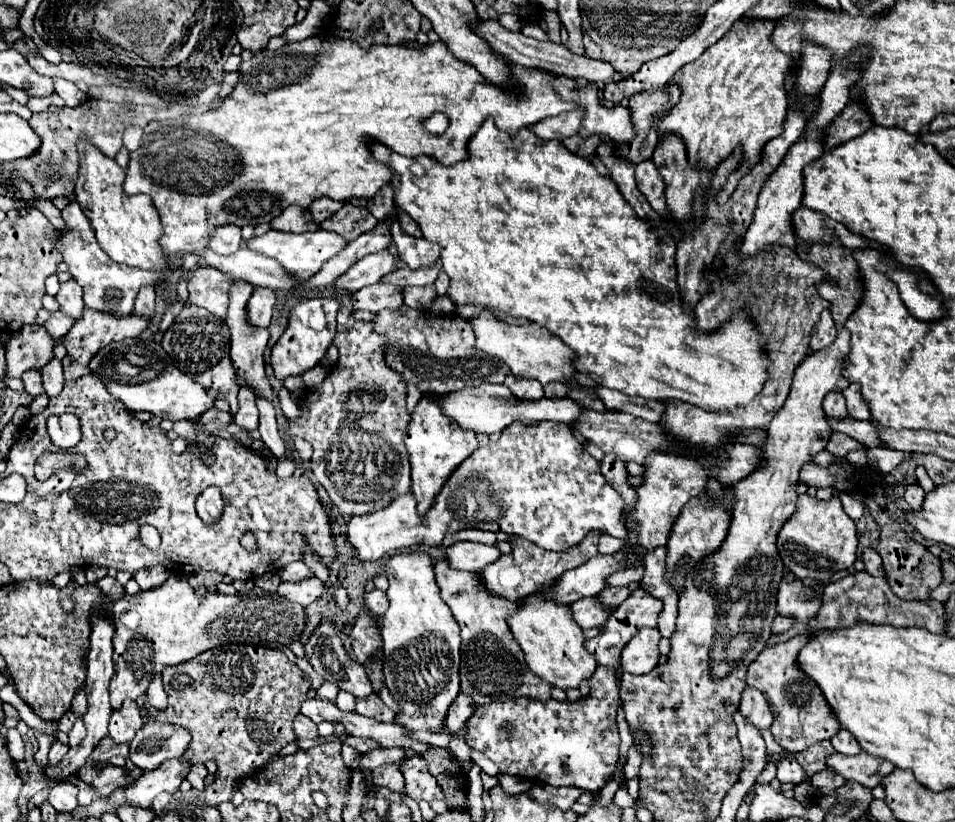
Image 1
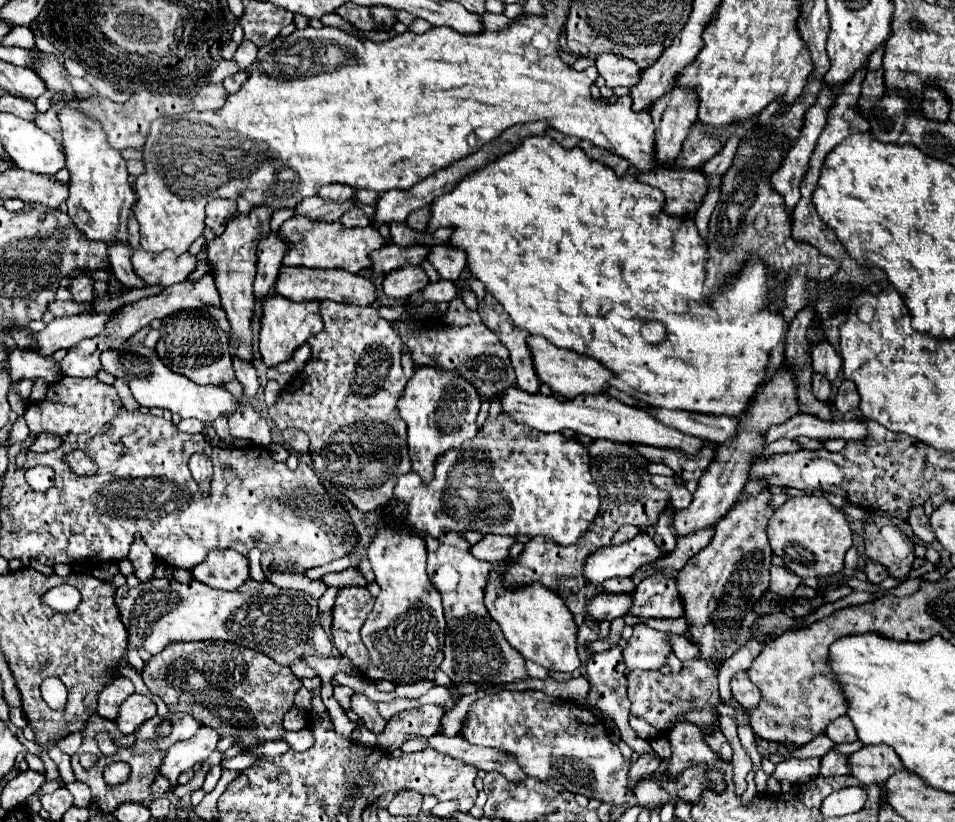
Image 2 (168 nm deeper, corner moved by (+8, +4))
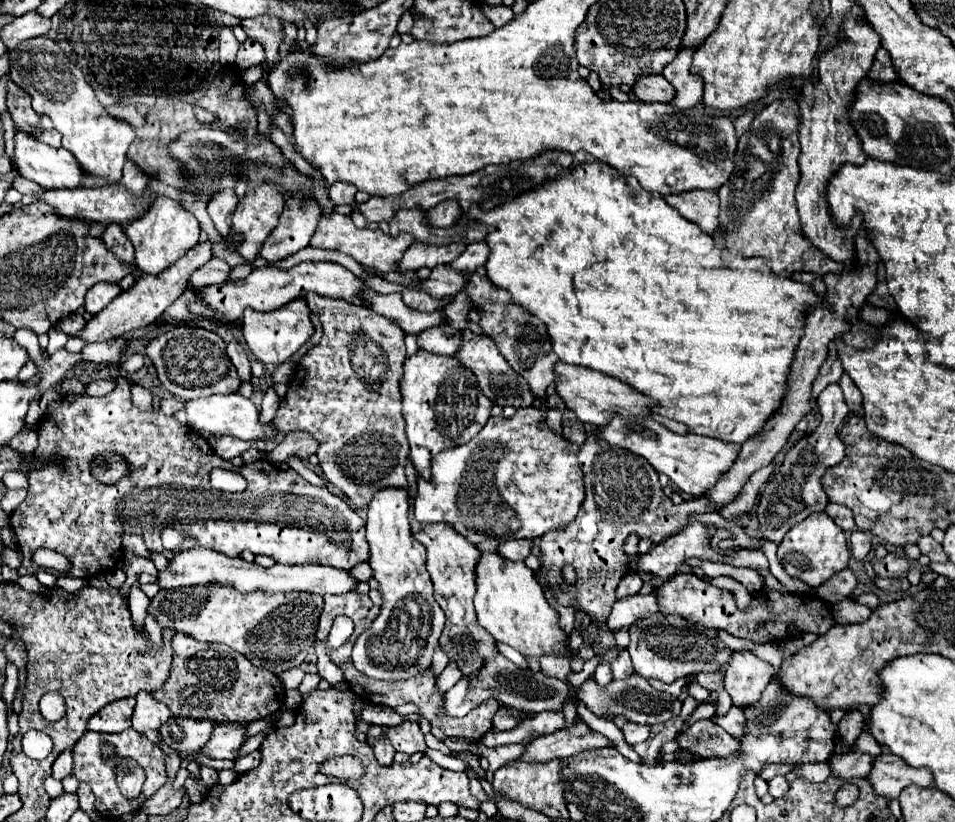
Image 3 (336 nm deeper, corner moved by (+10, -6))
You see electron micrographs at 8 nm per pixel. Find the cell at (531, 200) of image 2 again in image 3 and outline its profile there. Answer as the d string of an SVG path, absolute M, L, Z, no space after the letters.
M585 162L577 164L575 168L565 168L557 178L547 180L545 184L507 200L505 206L501 204L493 210L481 210L477 204L473 204L467 212L459 216L457 224L467 224L469 220L493 226L493 232L487 232L485 236L485 242L489 246L489 258L485 264L487 278L497 288L511 292L511 298L517 306L527 310L531 316L537 316L545 324L553 352L559 356L561 362L593 368L607 376L619 378L621 382L637 388L639 392L659 402L652 404L653 413L683 422L695 434L721 438L725 442L745 442L749 436L759 432L763 422L777 410L785 392L785 380L793 352L803 334L805 306L815 306L823 302L823 298L815 296L807 284L777 276L763 258L745 258L741 254L733 256L715 248L713 238L709 234L703 234L697 224L681 218L681 214L677 214L677 210L673 210L661 196L653 196L647 190L641 190L637 178L619 176L617 170L601 162Z

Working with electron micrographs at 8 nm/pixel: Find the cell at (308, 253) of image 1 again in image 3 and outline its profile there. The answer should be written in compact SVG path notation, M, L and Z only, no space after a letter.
M323 214L321 220L319 220L319 226L309 242L311 248L325 248L325 250L339 250L347 256L351 256L353 260L357 260L361 266L367 266L367 268L373 268L375 272L379 274L387 274L391 270L397 270L397 260L401 258L401 254L413 244L413 238L409 238L409 234L399 234L397 238L391 238L389 234L383 234L381 230L371 230L371 228L365 228L365 230L359 230L355 228L353 220L349 216L343 216L343 214Z

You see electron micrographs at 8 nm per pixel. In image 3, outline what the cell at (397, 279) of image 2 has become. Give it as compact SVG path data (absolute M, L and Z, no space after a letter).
M437 266L431 270L431 276L427 280L417 280L415 288L433 298L443 298L457 294L465 282L467 278L461 278L461 274L453 274L453 270L445 270L445 266Z

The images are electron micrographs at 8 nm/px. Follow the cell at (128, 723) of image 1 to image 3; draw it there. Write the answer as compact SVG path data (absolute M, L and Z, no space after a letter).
M141 692L135 698L137 698L137 704L133 710L131 724L137 732L143 734L147 730L157 730L171 718L169 708L165 704L153 700L153 696L149 692Z

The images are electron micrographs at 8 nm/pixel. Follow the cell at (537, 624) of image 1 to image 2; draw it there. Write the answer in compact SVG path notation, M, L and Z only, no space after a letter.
M505 558L493 564L489 572L489 580L485 586L485 608L491 618L499 624L503 636L509 644L527 660L537 662L543 668L551 668L557 672L573 672L579 668L577 652L578 630L573 614L563 604L563 598L543 584L525 584L519 588L511 588L505 582L505 566L515 562L515 558Z

